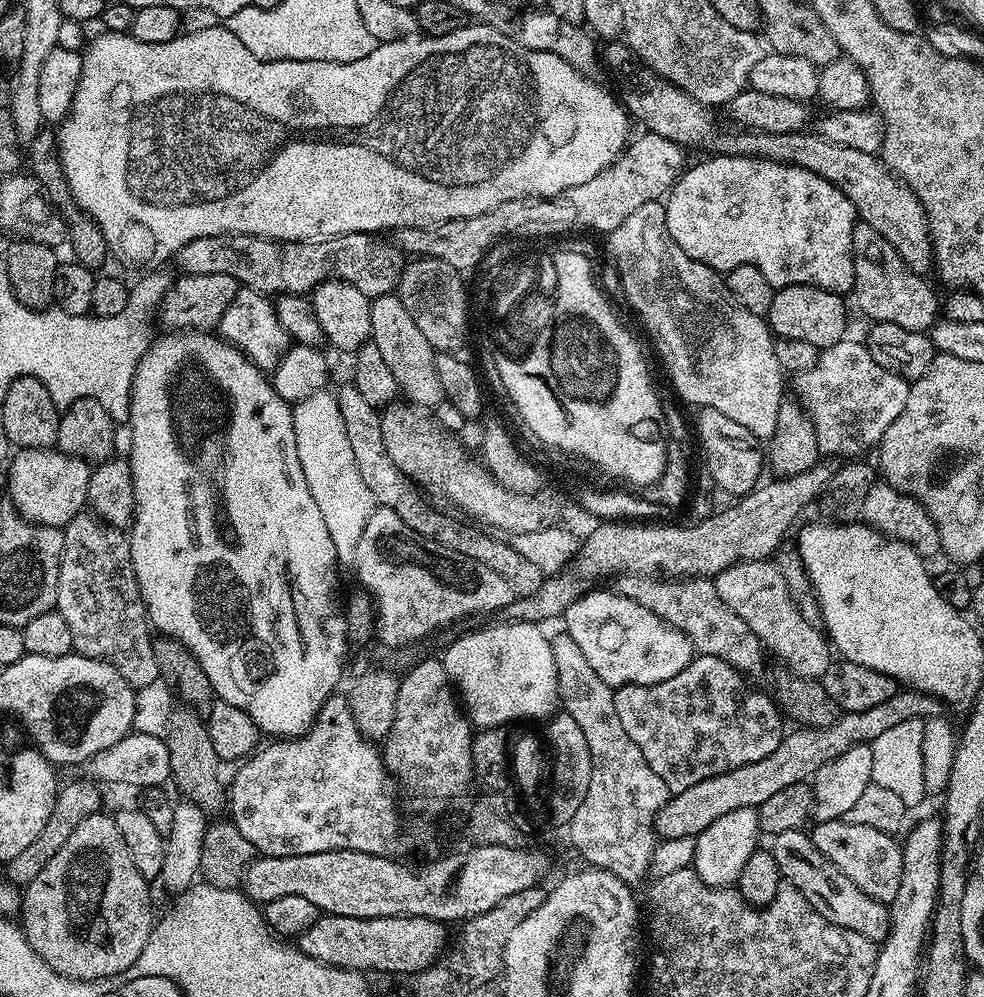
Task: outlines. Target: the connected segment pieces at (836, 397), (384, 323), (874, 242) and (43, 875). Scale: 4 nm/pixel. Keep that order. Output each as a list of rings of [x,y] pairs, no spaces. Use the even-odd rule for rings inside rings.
[[[851,338],[840,340],[834,346],[823,349],[817,358],[817,364],[810,370],[795,373],[795,395],[799,397],[808,412],[808,417],[814,422],[814,430],[818,434],[818,446],[821,453],[828,458],[860,458],[863,452],[868,452],[879,445],[880,439],[890,430],[890,422],[906,410],[909,381],[898,374],[890,374],[883,366],[878,366],[874,358],[870,358],[867,343]]]
[[[399,295],[378,296],[372,300],[370,310],[370,326],[372,327],[371,343],[378,346],[382,358],[386,358],[386,366],[390,366],[390,374],[394,374],[396,387],[404,392],[413,405],[424,410],[435,409],[439,400],[444,399],[442,382],[438,382],[436,369],[437,353],[430,342],[422,335],[422,330],[414,326],[414,318],[402,306]]]
[[[863,222],[857,223],[854,234],[852,235],[852,257],[854,258],[854,286],[851,295],[856,296],[856,304],[860,307],[860,312],[864,316],[869,316],[869,321],[881,324],[882,322],[894,322],[894,326],[902,326],[902,330],[914,330],[915,332],[928,332],[932,325],[938,320],[938,313],[941,311],[942,304],[936,300],[936,292],[927,283],[925,277],[919,276],[910,266],[900,257],[898,250],[874,230],[874,226]]]
[[[101,810],[90,814],[90,818],[85,818],[74,829],[74,834],[70,834],[70,838],[63,844],[62,850],[58,850],[58,854],[54,854],[54,858],[50,858],[50,862],[46,862],[46,867],[38,873],[38,878],[34,878],[34,882],[30,882],[23,889],[20,902],[18,920],[24,929],[24,936],[30,942],[30,946],[34,946],[38,955],[58,974],[74,979],[110,979],[112,976],[122,974],[123,971],[135,969],[134,962],[138,959],[138,954],[142,954],[142,946],[146,946],[146,938],[150,938],[154,927],[152,896],[148,893],[149,881],[144,880],[142,874],[138,874],[134,861],[130,859],[130,850],[126,850],[126,842],[122,838],[122,830],[118,830],[115,815],[109,814],[107,816],[106,812]]]

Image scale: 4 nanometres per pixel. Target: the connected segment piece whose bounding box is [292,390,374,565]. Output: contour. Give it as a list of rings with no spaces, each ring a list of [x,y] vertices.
[[[321,390],[310,394],[310,398],[295,401],[292,417],[298,462],[302,462],[306,486],[310,486],[310,494],[314,494],[318,511],[326,521],[326,530],[330,530],[337,561],[341,565],[351,565],[356,558],[358,538],[362,538],[362,530],[366,530],[374,501],[366,482],[362,482],[362,474],[358,474],[358,462],[354,462],[346,422],[342,422],[342,410],[338,410],[338,402],[331,391]]]

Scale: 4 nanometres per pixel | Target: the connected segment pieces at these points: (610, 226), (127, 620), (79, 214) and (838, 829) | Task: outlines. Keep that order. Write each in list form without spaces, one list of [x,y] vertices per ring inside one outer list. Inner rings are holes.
[[[650,131],[642,134],[625,147],[615,164],[590,178],[590,182],[582,182],[582,186],[570,186],[553,196],[502,202],[502,206],[494,206],[494,210],[432,224],[429,228],[397,228],[394,243],[412,258],[435,260],[447,257],[452,264],[467,267],[476,263],[488,244],[500,244],[505,238],[517,238],[522,232],[530,238],[564,236],[572,231],[611,234],[626,222],[626,218],[630,218],[630,214],[634,214],[634,210],[638,210],[638,206],[667,197],[686,167],[686,152],[679,144]]]
[[[88,510],[79,512],[70,523],[64,525],[62,531],[64,549],[58,570],[58,598],[55,611],[60,612],[70,626],[72,652],[86,658],[105,660],[135,689],[159,680],[160,667],[152,645],[154,632],[150,627],[148,609],[144,607],[138,578],[134,574],[131,539],[121,529],[109,528]]]
[[[41,130],[37,136],[27,145],[28,150],[32,154],[32,168],[30,174],[33,176],[43,191],[44,197],[55,207],[59,208],[60,216],[66,222],[68,227],[68,244],[77,261],[85,264],[88,268],[93,270],[99,269],[99,264],[104,259],[109,259],[110,253],[108,251],[108,243],[102,234],[102,230],[98,226],[98,222],[94,222],[85,212],[83,212],[78,205],[74,194],[68,185],[66,174],[62,170],[62,162],[56,147],[56,132],[52,130]]]
[[[843,819],[821,820],[815,826],[817,828],[810,832],[814,846],[822,850],[862,894],[870,894],[870,898],[891,905],[902,882],[902,847],[897,837],[890,832],[874,830],[874,826],[858,826]]]

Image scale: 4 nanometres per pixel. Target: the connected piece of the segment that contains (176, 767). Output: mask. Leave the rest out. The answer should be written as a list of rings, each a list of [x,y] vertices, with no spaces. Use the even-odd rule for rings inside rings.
[[[175,705],[168,722],[165,738],[170,757],[171,779],[173,785],[184,792],[191,803],[199,806],[206,814],[224,808],[227,801],[225,785],[220,780],[222,762],[217,758],[214,744],[210,740],[205,719],[195,708],[188,705]]]

